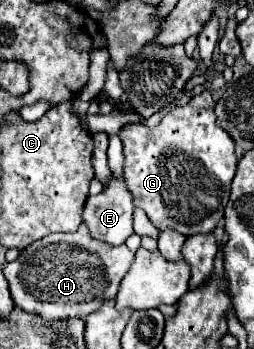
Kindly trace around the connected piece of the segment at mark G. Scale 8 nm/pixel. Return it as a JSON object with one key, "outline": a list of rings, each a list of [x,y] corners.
{"outline":[[[212,93],[194,95],[184,107],[168,113],[156,127],[142,123],[124,125],[120,139],[126,155],[124,181],[134,197],[134,205],[144,209],[160,231],[174,229],[184,237],[212,233],[224,217],[238,163],[232,137],[216,123]]]}

